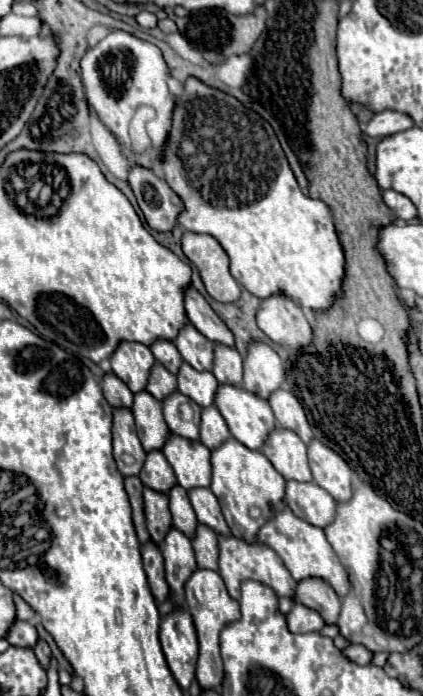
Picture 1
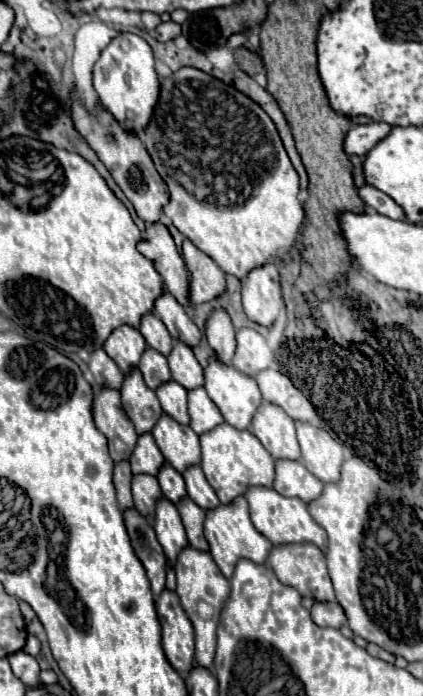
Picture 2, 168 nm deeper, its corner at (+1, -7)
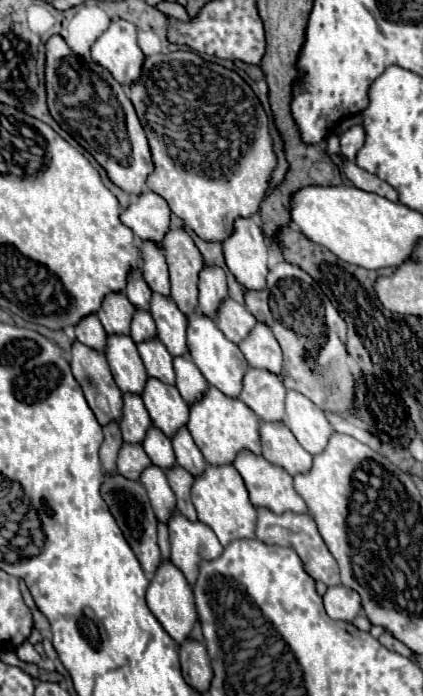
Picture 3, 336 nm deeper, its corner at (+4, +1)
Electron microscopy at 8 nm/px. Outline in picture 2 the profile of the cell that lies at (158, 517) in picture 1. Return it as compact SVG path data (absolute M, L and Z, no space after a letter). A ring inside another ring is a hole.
M132 475L132 497L134 497L134 507L140 509L148 519L154 517L154 505L160 499L162 491L158 485L158 479L154 475Z

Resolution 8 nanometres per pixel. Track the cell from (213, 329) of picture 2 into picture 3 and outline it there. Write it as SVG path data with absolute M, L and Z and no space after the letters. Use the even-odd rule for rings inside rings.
M205 267L199 275L199 309L205 317L217 319L217 305L227 297L225 273L219 267Z

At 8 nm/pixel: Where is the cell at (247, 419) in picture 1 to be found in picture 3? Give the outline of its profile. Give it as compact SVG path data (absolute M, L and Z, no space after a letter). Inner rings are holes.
M201 313L189 315L187 345L189 345L189 355L191 355L193 363L203 373L207 383L213 385L215 389L221 389L221 393L225 393L227 397L237 397L239 399L239 395L241 395L241 377L245 375L245 369L247 369L247 361L245 361L241 349L235 343L231 343L211 319L203 317Z

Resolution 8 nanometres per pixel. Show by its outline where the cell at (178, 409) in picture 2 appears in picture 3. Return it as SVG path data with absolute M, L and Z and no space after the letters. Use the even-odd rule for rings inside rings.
M159 339L149 341L149 343L139 343L137 349L145 363L149 377L157 377L159 381L165 381L167 385L175 385L173 357L169 355L169 351L165 349L165 345Z

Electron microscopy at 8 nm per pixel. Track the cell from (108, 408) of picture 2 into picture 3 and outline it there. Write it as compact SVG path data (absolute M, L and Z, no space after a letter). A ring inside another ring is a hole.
M79 341L73 343L71 355L73 375L79 381L99 425L105 427L109 421L119 423L123 417L123 393L111 377L105 355L81 345Z

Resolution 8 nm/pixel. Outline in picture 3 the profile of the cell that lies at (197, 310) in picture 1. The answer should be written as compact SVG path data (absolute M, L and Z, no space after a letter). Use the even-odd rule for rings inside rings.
M145 189L129 209L121 213L121 223L127 225L141 241L153 241L163 249L165 233L169 231L169 205L157 193Z

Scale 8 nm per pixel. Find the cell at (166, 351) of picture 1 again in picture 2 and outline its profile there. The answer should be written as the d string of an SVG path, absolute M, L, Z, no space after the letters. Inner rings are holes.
M146 313L142 317L140 333L144 335L146 343L152 345L154 349L160 349L160 353L168 355L168 349L172 349L172 337L170 337L166 325L154 313Z

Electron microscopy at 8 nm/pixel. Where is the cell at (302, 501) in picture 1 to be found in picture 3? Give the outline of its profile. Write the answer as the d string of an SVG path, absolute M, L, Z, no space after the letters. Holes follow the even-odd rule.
M261 423L261 445L263 457L293 477L309 473L313 465L313 457L297 443L283 423Z

